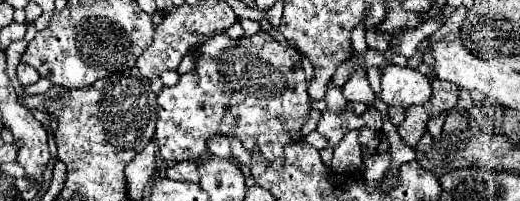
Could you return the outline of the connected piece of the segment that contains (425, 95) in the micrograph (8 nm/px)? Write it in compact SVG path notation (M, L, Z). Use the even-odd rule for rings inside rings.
M389 65L381 73L381 93L379 99L385 105L409 107L423 105L431 97L431 85L425 75L411 67Z

